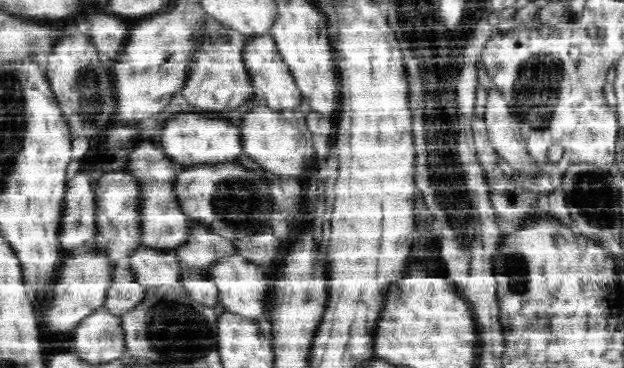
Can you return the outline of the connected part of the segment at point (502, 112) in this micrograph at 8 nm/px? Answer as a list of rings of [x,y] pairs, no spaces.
[[[492,85],[492,90],[489,90],[487,105],[485,123],[487,123],[489,139],[495,151],[515,171],[525,173],[525,177],[529,177],[533,173],[533,177],[537,179],[537,175],[539,175],[537,161],[529,155],[529,151],[523,151],[525,145],[521,145],[521,133],[517,137],[511,127],[508,103],[503,96],[499,95],[494,85]]]

